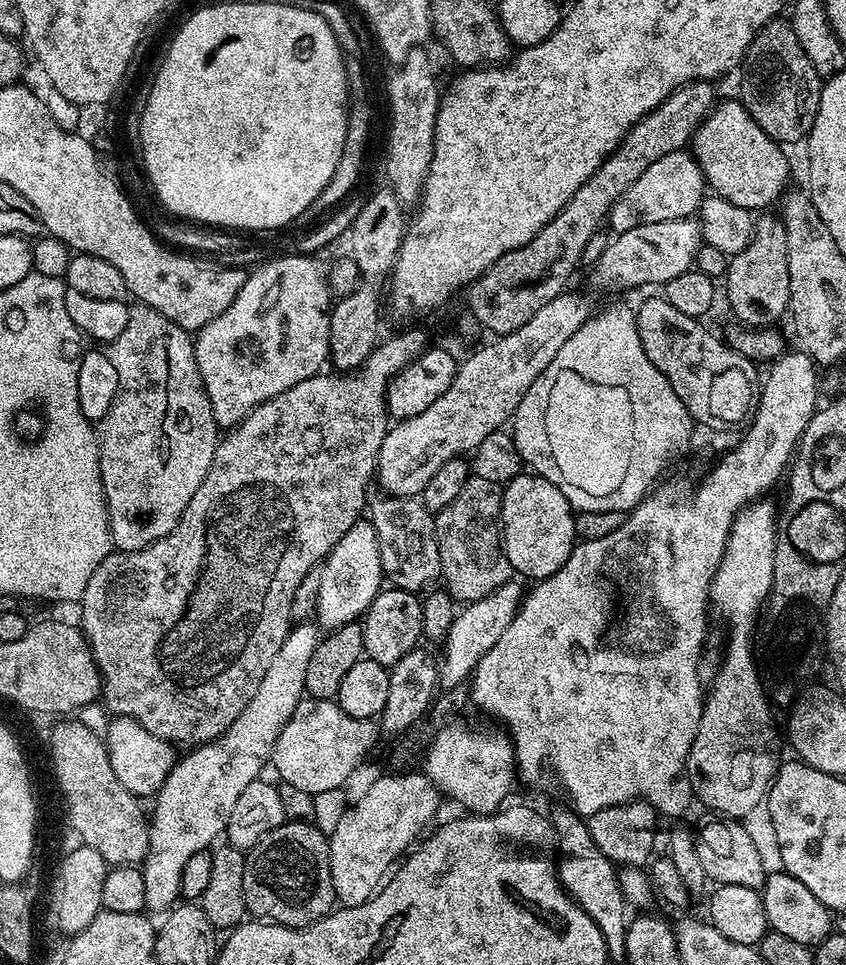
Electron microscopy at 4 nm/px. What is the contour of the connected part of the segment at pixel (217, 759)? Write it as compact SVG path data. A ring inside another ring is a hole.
M297 623L289 632L286 642L282 642L282 650L274 654L274 662L270 662L262 682L258 682L258 690L254 690L254 698L248 703L246 710L242 710L242 714L238 714L238 718L234 718L232 725L216 740L193 747L189 756L181 755L177 759L166 782L155 793L156 809L150 812L149 850L142 863L146 882L145 909L153 908L156 912L161 911L160 913L171 909L181 899L180 883L187 860L193 854L211 849L217 843L215 840L225 835L230 814L234 814L234 805L242 795L242 790L246 790L250 782L261 779L263 772L260 771L269 767L278 734L282 734L282 728L286 726L286 722L290 722L298 702L305 699L306 670L310 667L310 658L314 658L314 650L321 639L321 629L315 623Z

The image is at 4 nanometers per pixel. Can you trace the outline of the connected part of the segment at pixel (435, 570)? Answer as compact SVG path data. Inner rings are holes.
M380 494L373 504L371 501L370 512L371 508L370 523L376 531L382 570L387 581L393 587L408 592L425 591L426 583L430 584L441 577L435 515L426 510L423 501L415 497L395 497L391 494Z

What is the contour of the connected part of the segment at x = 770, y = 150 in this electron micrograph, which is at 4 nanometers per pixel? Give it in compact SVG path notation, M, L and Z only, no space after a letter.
M722 99L696 128L690 151L702 170L707 187L734 206L768 210L789 187L785 149L767 136L739 99Z

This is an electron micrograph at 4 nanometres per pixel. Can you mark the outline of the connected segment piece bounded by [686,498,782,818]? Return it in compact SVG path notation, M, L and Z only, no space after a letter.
M761 498L748 505L747 508L743 508L736 516L735 522L732 524L732 533L728 535L728 541L726 542L726 550L724 551L724 557L722 562L716 568L716 573L712 579L712 584L708 587L708 599L711 607L720 611L722 619L728 623L728 645L724 648L724 661L720 664L720 669L716 672L716 677L713 678L712 684L707 685L706 695L704 698L704 709L702 710L702 718L698 722L698 734L694 738L694 742L690 746L690 754L688 755L688 762L686 765L686 775L688 781L692 783L692 794L697 801L701 800L708 808L713 808L713 813L719 814L724 818L743 818L750 813L750 810L754 809L754 806L758 806L760 801L763 801L768 795L768 788L772 785L772 780L775 778L776 773L782 763L782 755L780 756L779 740L782 740L782 736L776 733L776 724L772 721L772 711L774 711L773 705L770 703L769 693L766 691L766 685L762 679L762 673L758 667L758 656L754 651L754 633L758 628L758 617L761 615L762 609L767 601L770 590L772 589L772 583L774 582L774 562L776 561L776 522L778 519L778 508L774 503L771 504L768 498Z

